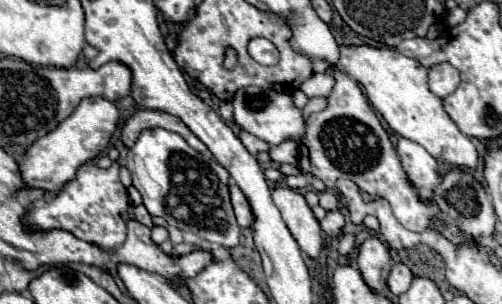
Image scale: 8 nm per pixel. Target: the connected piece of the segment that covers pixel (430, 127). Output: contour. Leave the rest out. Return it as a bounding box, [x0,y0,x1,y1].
[335,47,479,171]

